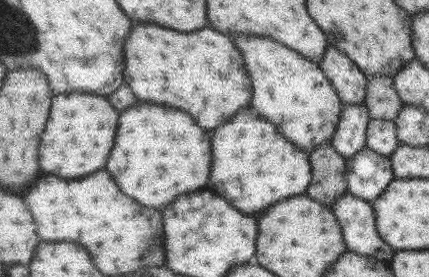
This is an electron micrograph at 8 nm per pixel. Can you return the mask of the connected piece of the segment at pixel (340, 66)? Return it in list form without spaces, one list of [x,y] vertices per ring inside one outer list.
[[[328,44],[319,65],[332,82],[343,105],[360,105],[364,102],[367,75],[344,51]]]

